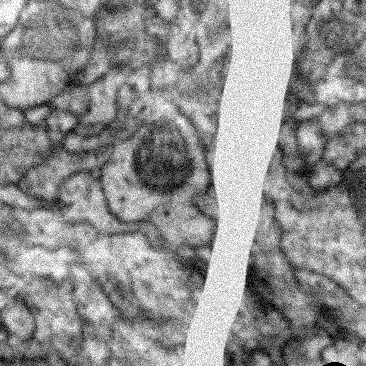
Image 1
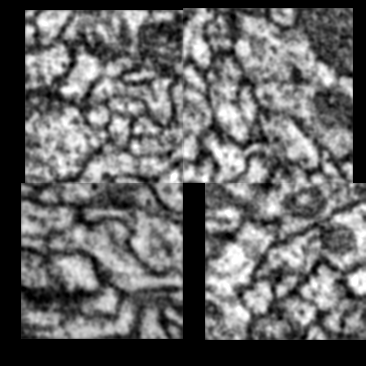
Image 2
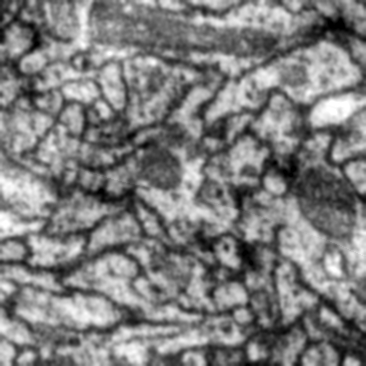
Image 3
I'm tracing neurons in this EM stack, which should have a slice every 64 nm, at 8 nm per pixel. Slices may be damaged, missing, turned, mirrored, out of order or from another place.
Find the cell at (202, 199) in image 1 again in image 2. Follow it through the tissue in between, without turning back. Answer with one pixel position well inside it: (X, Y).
(226, 77)

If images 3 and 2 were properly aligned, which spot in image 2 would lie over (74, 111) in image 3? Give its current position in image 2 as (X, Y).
(121, 127)

